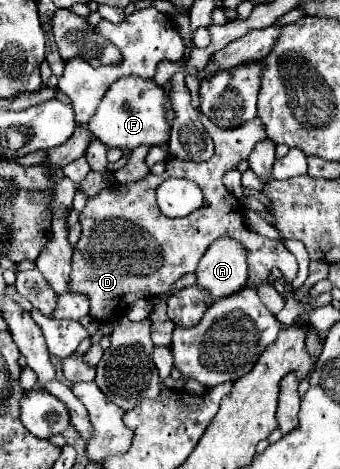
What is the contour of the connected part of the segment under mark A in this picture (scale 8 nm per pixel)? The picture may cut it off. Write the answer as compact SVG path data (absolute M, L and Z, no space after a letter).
M220 236L210 244L196 268L198 286L210 292L210 302L230 296L246 286L246 254L248 250L230 236Z

